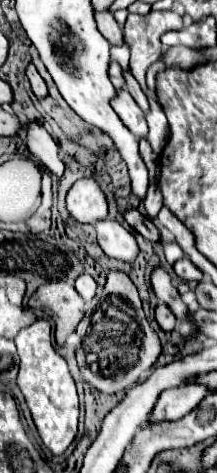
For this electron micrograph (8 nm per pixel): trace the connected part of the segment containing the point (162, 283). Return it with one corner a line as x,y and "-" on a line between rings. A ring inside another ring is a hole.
158,265
158,267
154,267
154,271
152,271
152,275
150,275
150,285
152,285
152,289
154,289
156,297
158,297
160,301
164,301
164,303
174,311
174,315
176,315
176,317
180,317
180,319
188,321
190,313
188,313
186,305
182,303
182,299
180,299
180,295
178,295
178,291
176,291
176,287
172,285
170,275
168,275
160,265

